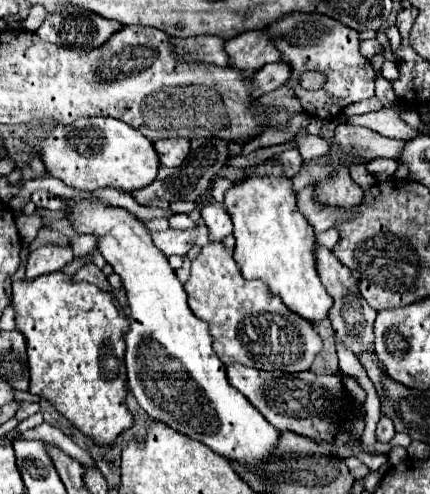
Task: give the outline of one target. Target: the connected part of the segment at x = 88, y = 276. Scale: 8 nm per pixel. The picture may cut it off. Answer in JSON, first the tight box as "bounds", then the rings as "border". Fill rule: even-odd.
{"bounds":[72,264,112,292],"border":[[[86,264],[82,266],[74,276],[72,276],[74,282],[90,282],[90,284],[96,284],[100,290],[106,290],[106,292],[112,292],[112,286],[108,284],[106,276],[102,274],[102,270],[96,266],[96,264]]]}

